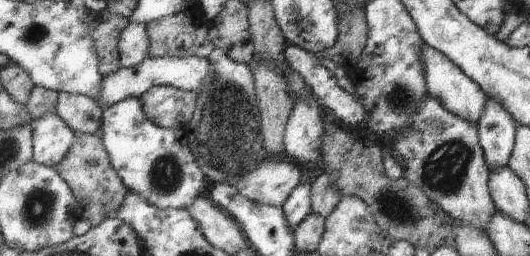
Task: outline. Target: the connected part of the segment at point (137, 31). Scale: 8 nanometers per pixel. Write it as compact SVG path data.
M130 22L119 35L118 53L121 67L134 67L148 57L149 37L146 25Z

